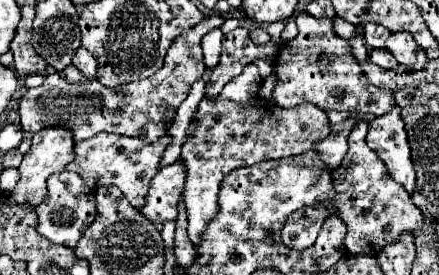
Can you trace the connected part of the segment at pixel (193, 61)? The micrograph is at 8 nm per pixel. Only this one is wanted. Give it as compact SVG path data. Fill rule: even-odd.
M204 16L200 24L182 32L170 46L164 66L150 78L130 82L116 88L106 88L98 80L84 82L84 84L70 84L60 74L48 74L44 84L38 88L28 88L28 92L20 100L18 116L20 126L26 132L40 132L46 126L66 126L74 132L76 142L92 138L100 132L114 132L124 136L142 138L144 142L156 142L158 138L168 134L176 118L178 106L186 100L194 82L198 82L204 74L202 62L202 48L200 42L204 32L212 28L220 28L224 24L224 16Z

